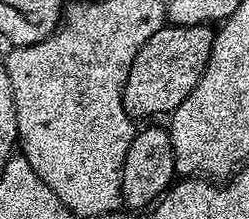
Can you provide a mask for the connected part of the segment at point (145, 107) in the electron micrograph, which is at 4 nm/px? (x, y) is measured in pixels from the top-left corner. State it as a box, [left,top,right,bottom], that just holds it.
[122,25,215,120]

